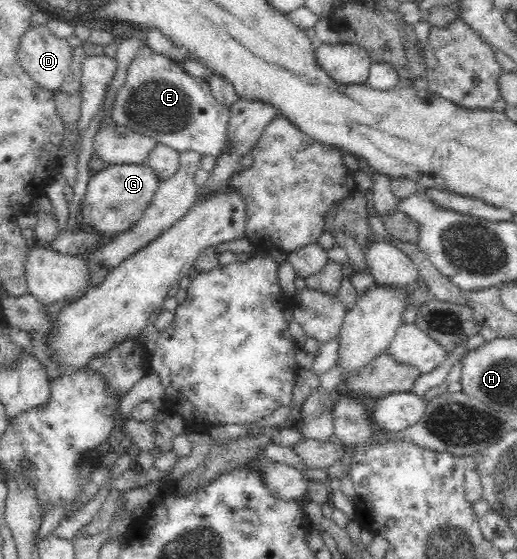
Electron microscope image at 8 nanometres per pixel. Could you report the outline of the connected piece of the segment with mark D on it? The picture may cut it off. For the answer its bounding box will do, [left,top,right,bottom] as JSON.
[17,23,74,91]

